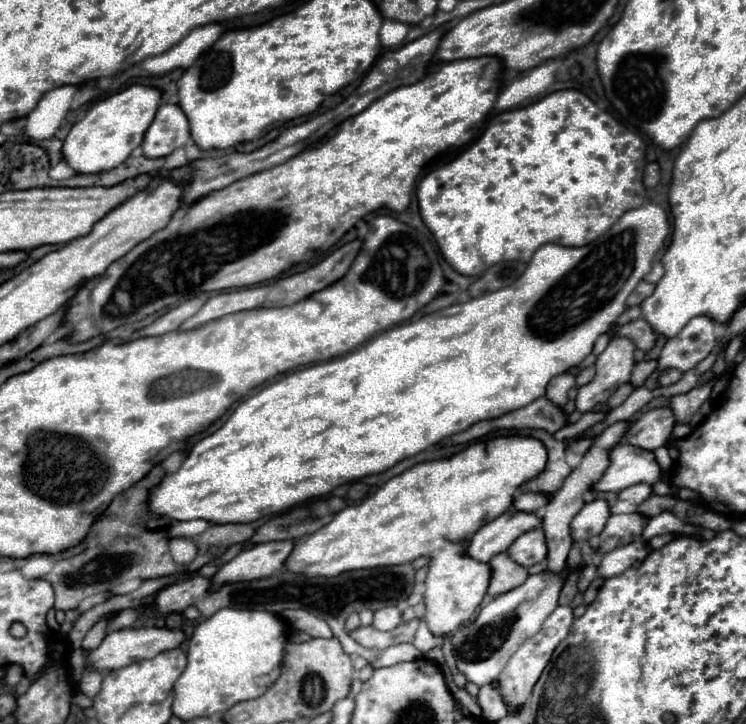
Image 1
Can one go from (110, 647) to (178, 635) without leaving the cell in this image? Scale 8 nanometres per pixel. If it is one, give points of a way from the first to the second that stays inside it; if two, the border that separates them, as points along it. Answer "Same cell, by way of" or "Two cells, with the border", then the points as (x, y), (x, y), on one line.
Same cell, by way of (132, 639)

